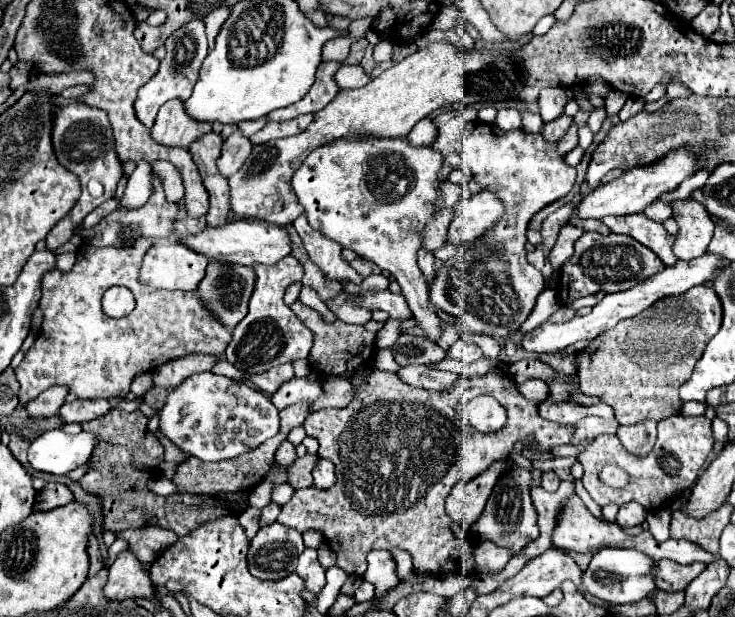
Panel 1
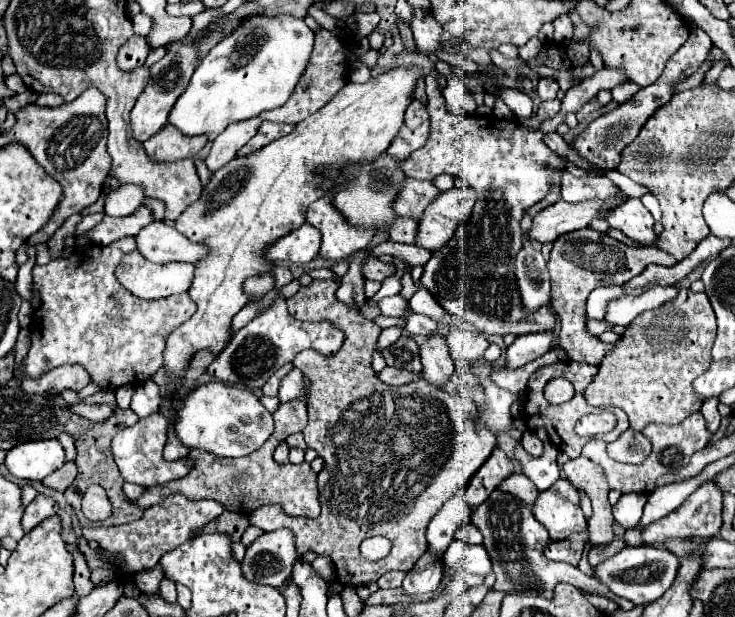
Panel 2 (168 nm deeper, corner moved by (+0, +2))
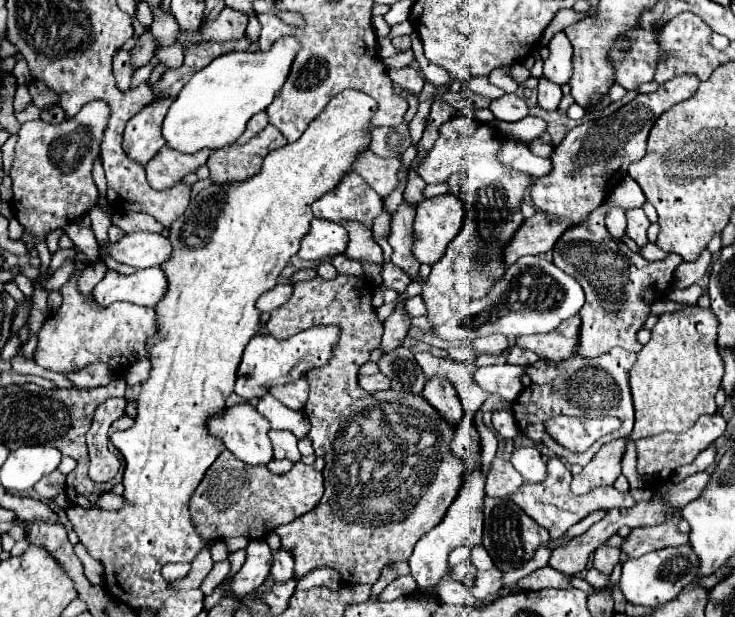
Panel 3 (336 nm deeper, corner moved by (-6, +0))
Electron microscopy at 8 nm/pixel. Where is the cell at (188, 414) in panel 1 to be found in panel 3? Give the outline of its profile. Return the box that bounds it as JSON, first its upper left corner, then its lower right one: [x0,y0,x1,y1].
[209,402,273,466]

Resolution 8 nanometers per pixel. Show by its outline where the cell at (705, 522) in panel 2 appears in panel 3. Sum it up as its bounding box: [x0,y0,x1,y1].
[621,510,689,558]

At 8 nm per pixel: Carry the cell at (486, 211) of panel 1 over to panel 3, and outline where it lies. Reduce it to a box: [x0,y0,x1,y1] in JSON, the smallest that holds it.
[413,194,463,264]

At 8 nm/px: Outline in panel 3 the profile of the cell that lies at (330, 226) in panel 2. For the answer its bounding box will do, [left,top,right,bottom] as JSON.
[313,172,383,226]

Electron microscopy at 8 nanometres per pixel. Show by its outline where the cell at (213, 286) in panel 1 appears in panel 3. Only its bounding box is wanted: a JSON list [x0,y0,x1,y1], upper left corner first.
[261,284,293,312]

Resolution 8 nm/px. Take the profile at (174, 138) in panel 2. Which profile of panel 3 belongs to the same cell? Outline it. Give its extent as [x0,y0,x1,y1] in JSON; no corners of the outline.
[145,146,211,190]

